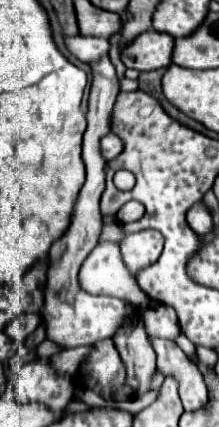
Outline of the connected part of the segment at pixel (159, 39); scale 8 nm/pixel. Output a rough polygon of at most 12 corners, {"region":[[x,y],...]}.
{"region":[[150,29],[122,51],[122,63],[154,71],[172,63],[174,37]]}

